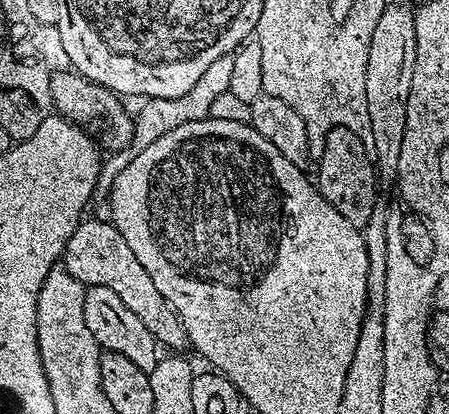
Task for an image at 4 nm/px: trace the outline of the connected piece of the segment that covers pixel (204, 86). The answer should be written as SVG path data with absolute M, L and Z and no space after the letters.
M230 55L216 59L213 64L205 70L205 75L201 75L201 79L197 79L197 83L193 83L193 87L189 87L189 91L185 91L185 95L177 95L173 99L157 99L152 97L144 100L143 105L139 109L139 114L134 114L135 130L131 136L131 143L124 149L114 150L110 154L111 157L102 162L99 167L99 181L104 186L111 186L115 181L115 176L121 171L125 171L125 167L129 167L129 163L133 163L133 159L142 149L149 147L149 143L153 143L157 139L161 139L161 135L165 135L169 131L173 131L177 127L181 127L185 123L193 123L194 121L203 121L209 117L209 106L220 95L225 95L229 87L230 73L233 71L233 59Z

